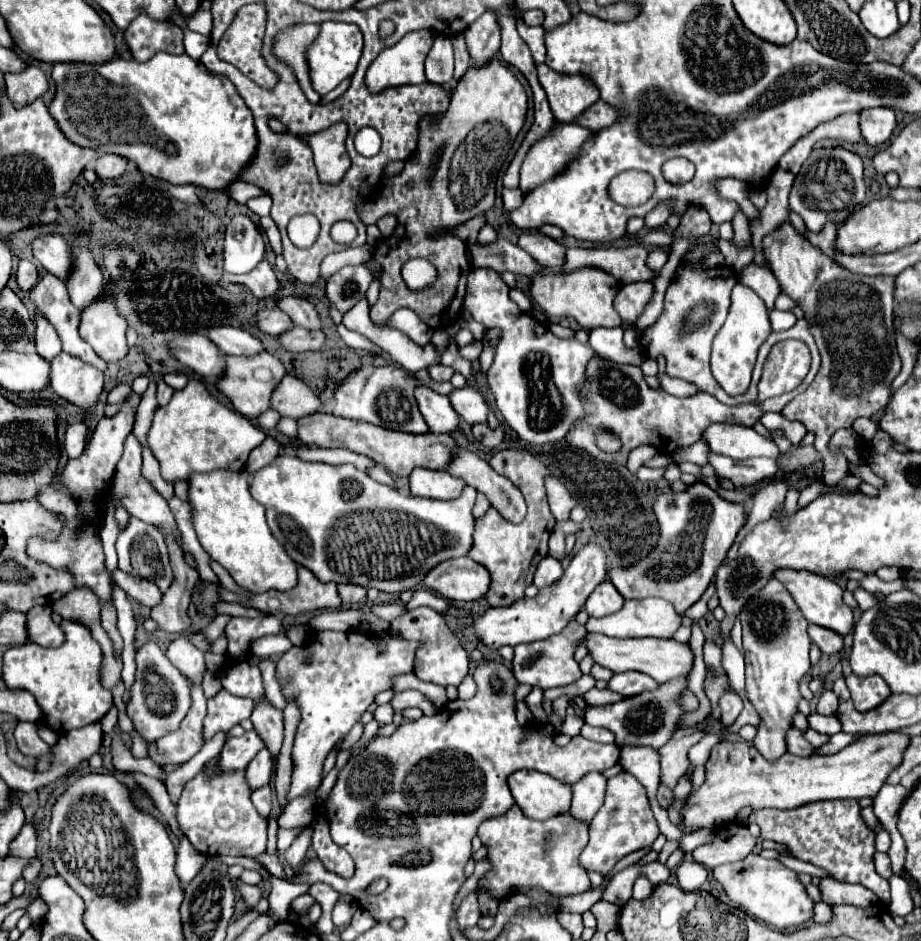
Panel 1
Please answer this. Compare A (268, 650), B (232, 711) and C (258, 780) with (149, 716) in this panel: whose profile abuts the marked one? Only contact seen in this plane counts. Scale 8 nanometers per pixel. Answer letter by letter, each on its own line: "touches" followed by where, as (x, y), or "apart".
A: apart
B: apart
C: apart

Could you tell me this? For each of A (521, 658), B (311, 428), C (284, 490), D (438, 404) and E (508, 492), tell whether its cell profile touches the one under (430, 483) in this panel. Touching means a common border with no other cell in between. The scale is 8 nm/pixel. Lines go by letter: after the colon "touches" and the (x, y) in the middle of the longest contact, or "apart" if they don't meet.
A: apart
B: touches (425, 468)
C: touches (433, 497)
D: apart
E: touches (457, 476)

